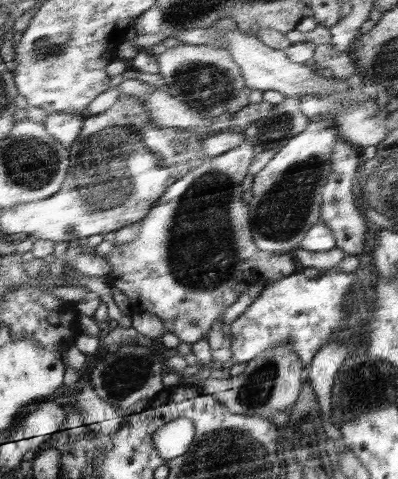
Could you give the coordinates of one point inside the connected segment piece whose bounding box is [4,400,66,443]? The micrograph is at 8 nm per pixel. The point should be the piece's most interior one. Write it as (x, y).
(45, 419)

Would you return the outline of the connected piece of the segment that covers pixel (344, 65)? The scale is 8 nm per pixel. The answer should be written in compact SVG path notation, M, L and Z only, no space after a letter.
M330 43L315 45L314 70L330 69L333 77L346 80L358 72L355 63L352 62L351 52L337 51Z

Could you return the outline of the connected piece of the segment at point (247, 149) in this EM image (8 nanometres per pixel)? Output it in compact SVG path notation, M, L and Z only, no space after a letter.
M247 140L220 156L208 158L204 166L198 166L192 174L186 174L180 182L176 181L176 186L172 186L172 190L158 200L160 204L155 204L143 218L135 240L114 245L103 257L112 266L113 287L130 300L131 313L148 313L162 318L162 321L172 320L174 328L170 333L186 344L194 345L207 339L216 318L228 310L249 286L266 286L301 270L289 253L260 250L254 241L251 222L248 222L251 220L248 208L232 208L234 202L242 200L242 190L232 190L244 180L246 170L254 164L254 148L254 143Z

